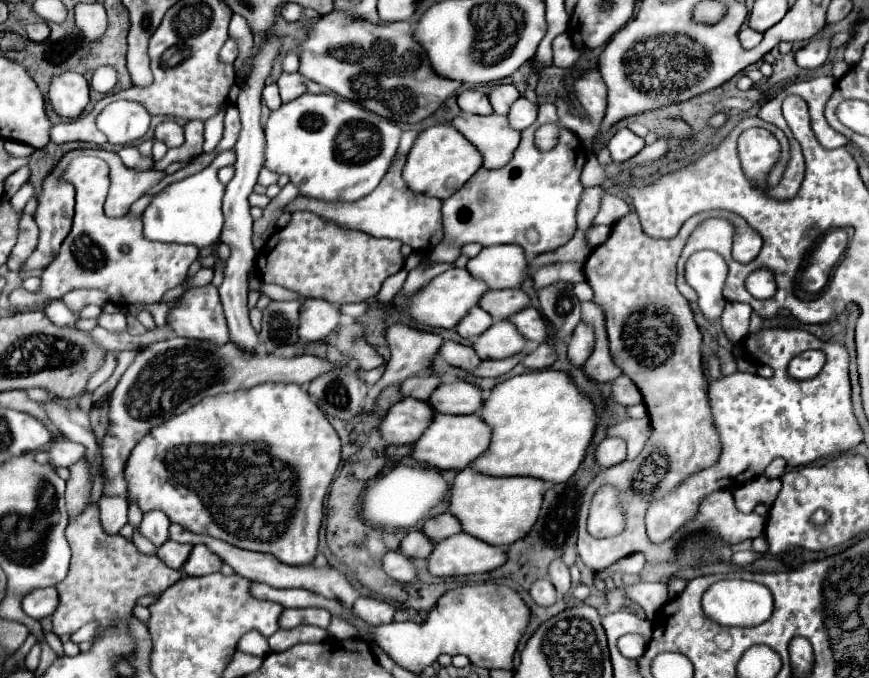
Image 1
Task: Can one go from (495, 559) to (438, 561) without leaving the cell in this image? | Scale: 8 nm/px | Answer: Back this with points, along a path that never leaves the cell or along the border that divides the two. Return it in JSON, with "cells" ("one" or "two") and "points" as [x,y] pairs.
{"cells":"one","points":[[469,554]]}

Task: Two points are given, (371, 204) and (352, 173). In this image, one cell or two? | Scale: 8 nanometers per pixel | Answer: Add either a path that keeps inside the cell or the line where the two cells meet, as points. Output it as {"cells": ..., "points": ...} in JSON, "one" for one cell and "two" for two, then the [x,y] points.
{"cells":"two","points":[[300,194],[323,199],[324,201],[352,202],[363,199],[380,184],[380,181],[390,168],[392,159],[397,155]]}

